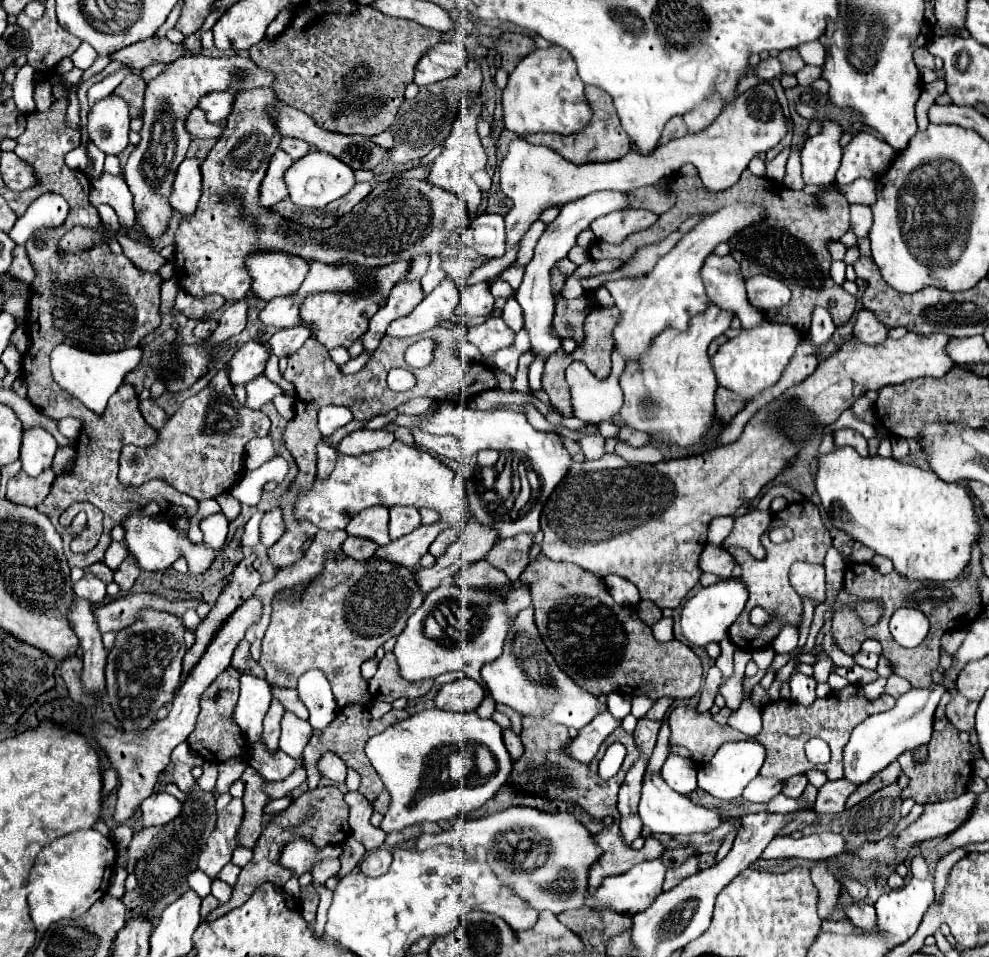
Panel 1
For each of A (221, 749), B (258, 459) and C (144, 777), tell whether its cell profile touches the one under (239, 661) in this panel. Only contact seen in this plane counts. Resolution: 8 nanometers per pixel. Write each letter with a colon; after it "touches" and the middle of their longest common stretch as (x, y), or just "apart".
A: touches (236, 669)
B: apart
C: touches (234, 650)

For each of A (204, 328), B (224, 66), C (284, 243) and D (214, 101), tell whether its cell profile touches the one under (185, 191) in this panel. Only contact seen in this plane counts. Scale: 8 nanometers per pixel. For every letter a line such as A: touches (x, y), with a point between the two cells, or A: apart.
A: apart
B: touches (172, 185)
C: touches (200, 191)
D: apart

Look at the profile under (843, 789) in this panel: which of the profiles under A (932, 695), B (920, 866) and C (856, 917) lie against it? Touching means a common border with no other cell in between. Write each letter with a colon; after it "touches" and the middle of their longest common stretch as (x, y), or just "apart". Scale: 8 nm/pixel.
A: touches (850, 781)
B: apart
C: apart

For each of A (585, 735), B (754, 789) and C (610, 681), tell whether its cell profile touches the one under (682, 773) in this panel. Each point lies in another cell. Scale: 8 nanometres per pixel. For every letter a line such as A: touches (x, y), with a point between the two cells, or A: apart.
A: apart
B: apart
C: apart

